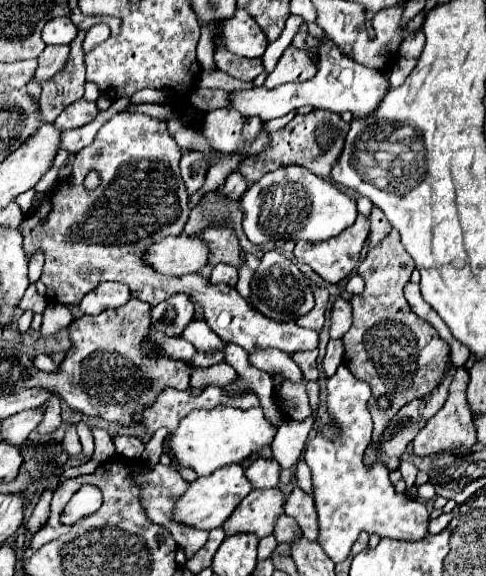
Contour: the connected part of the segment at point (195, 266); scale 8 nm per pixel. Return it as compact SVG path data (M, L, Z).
M166 236L144 252L146 266L164 276L184 276L200 272L208 264L208 244L190 236Z

